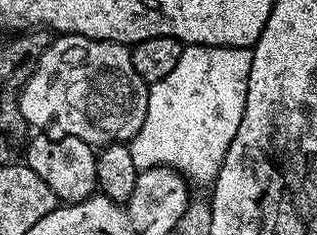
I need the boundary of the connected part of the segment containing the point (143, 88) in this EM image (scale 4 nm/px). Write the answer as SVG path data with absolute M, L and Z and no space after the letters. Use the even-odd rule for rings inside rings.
M61 34L50 43L48 50L42 54L37 63L37 69L31 74L31 78L26 82L25 87L19 93L21 101L21 113L26 125L37 127L37 130L45 130L48 124L57 124L56 131L66 136L74 136L83 142L94 146L104 146L106 144L124 144L135 138L143 126L143 118L147 118L147 102L149 101L149 85L143 78L139 78L139 70L131 62L131 51L126 45L117 44L114 40L92 40L86 36L70 36Z

